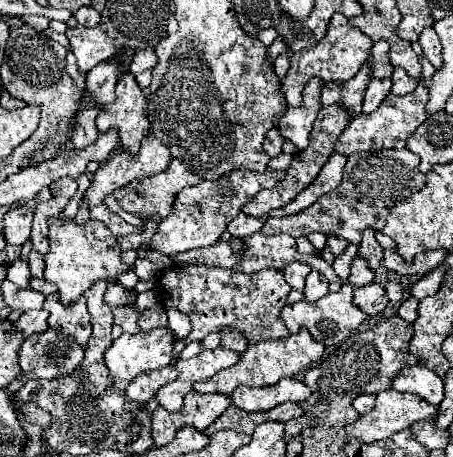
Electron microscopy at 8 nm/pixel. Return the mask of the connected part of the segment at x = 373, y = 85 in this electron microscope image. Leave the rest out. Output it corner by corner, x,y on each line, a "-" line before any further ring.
372,78
370,84
368,84
368,90
364,94
362,112
364,114
374,112
380,106
380,102
390,94
390,88
392,88
392,82
390,80
376,80
376,78

